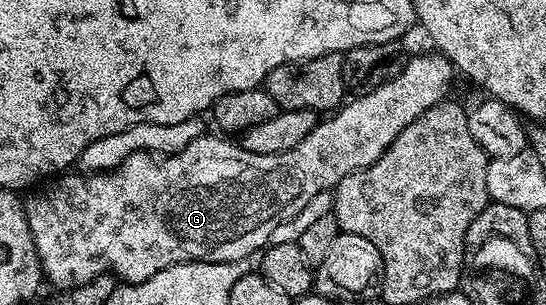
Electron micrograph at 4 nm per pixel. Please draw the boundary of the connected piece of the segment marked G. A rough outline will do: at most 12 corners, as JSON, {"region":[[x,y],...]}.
{"region":[[411,55],[284,154],[204,134],[24,204],[43,277],[135,284],[265,249],[456,69]]}

